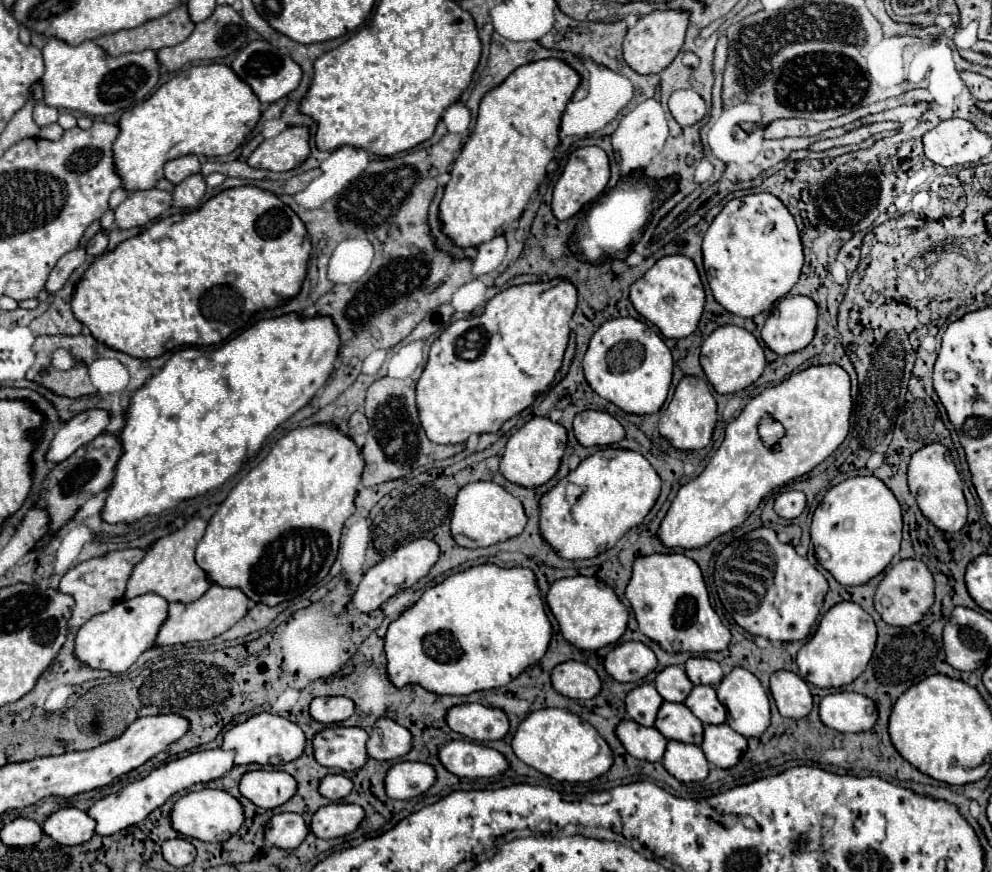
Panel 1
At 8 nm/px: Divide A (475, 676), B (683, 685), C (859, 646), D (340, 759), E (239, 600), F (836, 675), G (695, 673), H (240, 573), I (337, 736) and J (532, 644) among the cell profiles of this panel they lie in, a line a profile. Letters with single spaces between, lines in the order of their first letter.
A J
B
C F
D I
E
G
H

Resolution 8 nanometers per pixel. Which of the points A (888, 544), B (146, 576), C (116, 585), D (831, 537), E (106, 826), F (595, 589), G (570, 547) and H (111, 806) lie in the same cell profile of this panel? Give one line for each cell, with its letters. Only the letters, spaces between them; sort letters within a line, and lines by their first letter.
A D
B
C
E H
F
G

